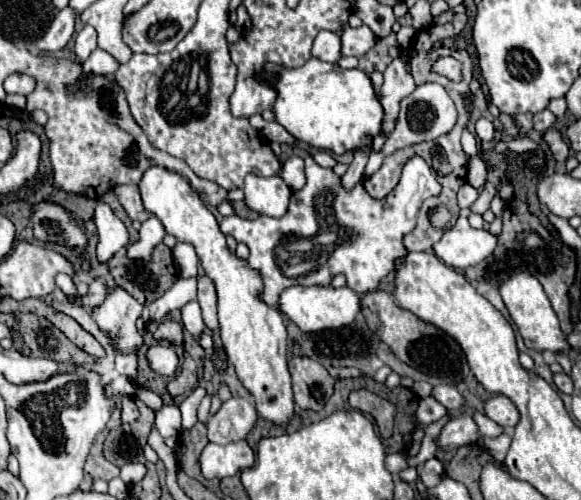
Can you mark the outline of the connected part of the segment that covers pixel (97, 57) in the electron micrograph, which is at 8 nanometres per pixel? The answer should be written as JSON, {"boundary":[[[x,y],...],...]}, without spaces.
{"boundary":[[[100,48],[92,50],[92,54],[84,62],[84,72],[94,74],[94,76],[112,74],[116,68],[118,68],[118,62],[108,52],[102,52]]]}

